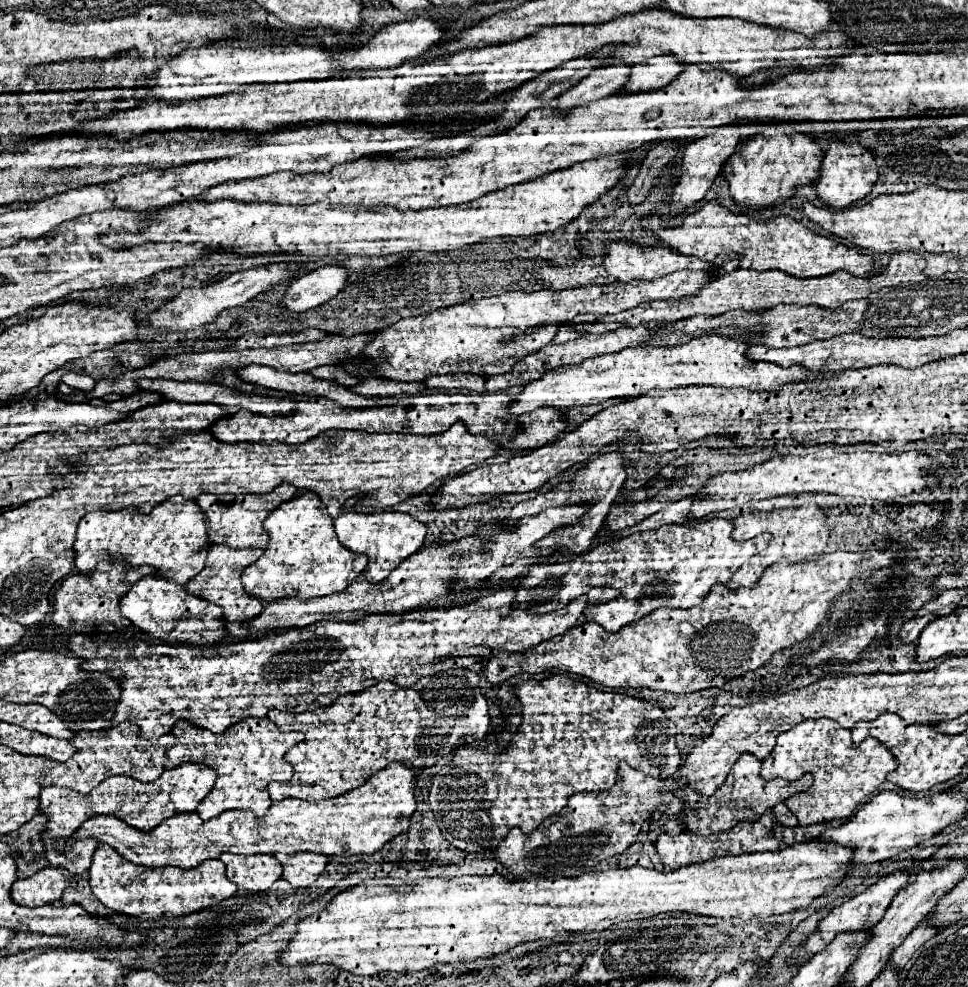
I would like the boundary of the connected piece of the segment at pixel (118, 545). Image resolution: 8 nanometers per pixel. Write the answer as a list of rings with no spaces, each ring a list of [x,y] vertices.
[[[170,497],[156,505],[148,515],[122,511],[92,511],[82,517],[76,533],[76,569],[82,575],[94,573],[100,561],[120,561],[130,567],[152,565],[168,581],[186,585],[196,573],[204,569],[208,533],[206,517],[200,507],[184,497]]]

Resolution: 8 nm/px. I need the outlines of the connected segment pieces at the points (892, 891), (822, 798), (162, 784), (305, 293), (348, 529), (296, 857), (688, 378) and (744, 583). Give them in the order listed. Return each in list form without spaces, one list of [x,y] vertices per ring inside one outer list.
[[[926,859],[926,861],[916,861],[914,867],[908,869],[906,873],[898,871],[898,873],[892,873],[892,875],[880,877],[880,879],[878,879],[874,885],[870,885],[864,893],[860,893],[860,895],[852,897],[850,901],[842,903],[840,907],[832,909],[832,911],[828,913],[828,917],[822,919],[822,921],[818,923],[818,931],[816,931],[816,933],[814,933],[814,935],[812,935],[802,947],[796,949],[792,961],[800,961],[800,963],[804,963],[804,961],[810,959],[814,953],[822,951],[822,949],[824,949],[824,947],[826,947],[826,945],[828,945],[838,933],[844,933],[844,931],[858,931],[858,929],[864,929],[866,925],[868,925],[868,929],[872,929],[872,925],[876,925],[876,923],[882,919],[882,913],[888,909],[888,905],[890,905],[890,901],[894,899],[894,895],[896,895],[900,889],[904,889],[904,887],[912,881],[912,877],[914,877],[918,871],[922,871],[922,869],[930,869],[930,867],[932,867],[932,861],[930,861],[930,859]]]
[[[816,719],[780,733],[770,757],[762,761],[760,775],[766,781],[776,777],[796,781],[804,775],[804,769],[814,777],[812,787],[786,801],[786,807],[798,817],[798,825],[802,827],[852,817],[854,809],[886,781],[886,775],[892,769],[896,769],[896,763],[892,753],[888,753],[880,741],[866,739],[860,747],[854,747],[848,729],[828,731],[828,719]]]
[[[184,763],[164,771],[152,783],[142,783],[124,775],[110,777],[88,795],[74,793],[72,789],[64,787],[46,787],[40,793],[40,811],[48,817],[48,823],[40,835],[44,841],[46,859],[50,867],[62,867],[72,875],[82,875],[84,871],[90,869],[92,853],[96,850],[98,842],[91,838],[87,838],[86,841],[68,841],[68,839],[74,837],[74,833],[86,819],[96,815],[114,815],[134,829],[150,831],[168,817],[174,817],[178,813],[192,813],[196,805],[212,791],[214,781],[216,781],[214,769],[206,765]]]
[[[326,265],[316,271],[310,271],[288,287],[286,295],[280,299],[280,305],[286,311],[294,313],[314,309],[330,301],[338,291],[342,291],[348,285],[346,275],[348,269],[338,265]]]
[[[348,501],[344,505],[344,513],[334,521],[338,539],[344,547],[352,549],[354,553],[362,553],[368,557],[368,565],[362,571],[362,575],[370,583],[380,583],[386,579],[404,559],[408,559],[412,553],[416,553],[426,537],[426,525],[416,521],[408,513],[374,513],[374,515],[362,515],[356,513],[352,507],[354,501]]]
[[[278,853],[274,857],[284,867],[282,879],[286,879],[294,889],[310,887],[328,865],[328,857],[316,853],[294,853],[294,855]]]
[[[708,335],[690,339],[676,347],[628,347],[618,353],[586,359],[578,365],[564,365],[546,371],[538,381],[530,381],[510,401],[510,413],[522,415],[538,407],[572,409],[582,405],[604,403],[608,399],[634,399],[650,389],[672,389],[688,385],[718,385],[718,387],[748,387],[748,389],[776,389],[786,383],[814,383],[820,373],[812,373],[800,367],[782,369],[774,363],[746,359],[746,347],[742,339],[730,339],[720,335]]]
[[[800,507],[800,509],[784,509],[784,511],[770,511],[770,513],[746,513],[732,519],[732,523],[734,523],[734,531],[732,531],[734,539],[748,539],[764,531],[768,531],[772,539],[770,539],[770,547],[764,549],[764,555],[756,555],[742,569],[736,571],[736,575],[728,581],[728,589],[754,587],[756,583],[754,575],[756,573],[760,575],[770,565],[798,563],[798,561],[804,561],[806,557],[810,559],[810,557],[822,555],[830,537],[830,527],[826,525],[826,517],[818,507]]]

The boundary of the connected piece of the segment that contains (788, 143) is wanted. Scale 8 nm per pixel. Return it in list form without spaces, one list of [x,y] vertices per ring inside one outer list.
[[[790,135],[764,141],[762,137],[750,137],[738,145],[730,157],[730,167],[724,169],[724,177],[730,187],[732,199],[748,209],[766,209],[776,207],[790,199],[796,193],[798,185],[808,185],[818,179],[818,169],[822,163],[824,151],[814,145],[808,135]]]

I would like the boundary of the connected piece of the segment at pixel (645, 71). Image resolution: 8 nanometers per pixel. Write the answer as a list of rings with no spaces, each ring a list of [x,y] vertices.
[[[659,56],[653,59],[648,65],[634,65],[630,81],[622,91],[626,93],[646,93],[656,91],[668,85],[683,70],[683,63],[680,63],[669,56]]]

